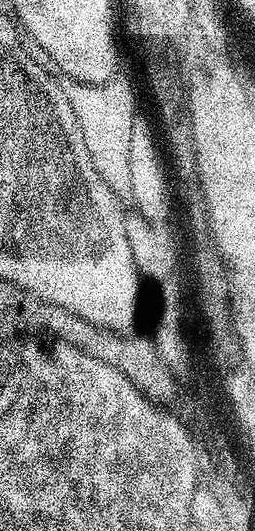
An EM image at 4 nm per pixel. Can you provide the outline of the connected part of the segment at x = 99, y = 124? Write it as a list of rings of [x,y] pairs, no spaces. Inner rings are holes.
[[[117,72],[104,82],[78,82],[67,76],[59,79],[60,91],[70,100],[78,128],[82,128],[82,140],[86,140],[86,152],[94,168],[106,180],[106,184],[121,200],[131,199],[129,173],[130,128],[138,115],[136,94],[132,82],[123,72]]]

